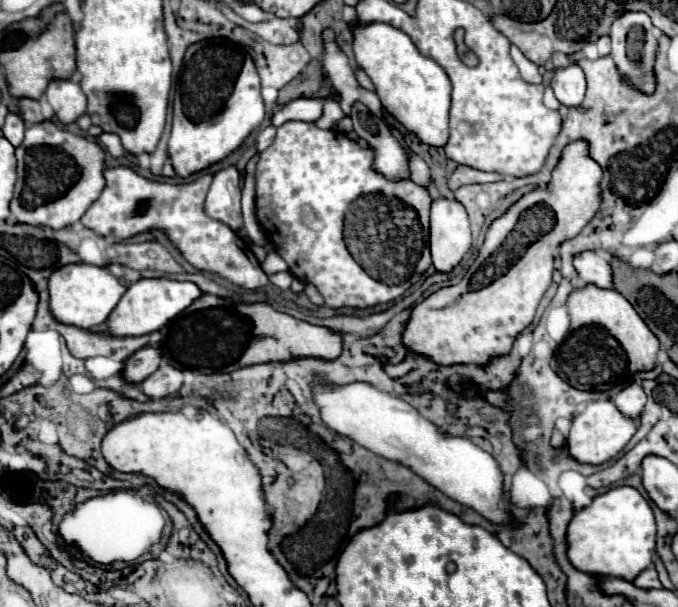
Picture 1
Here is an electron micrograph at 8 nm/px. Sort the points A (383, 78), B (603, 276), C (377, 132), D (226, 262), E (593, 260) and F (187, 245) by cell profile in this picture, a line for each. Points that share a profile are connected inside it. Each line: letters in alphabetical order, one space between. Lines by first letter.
A
B E
C
D F

